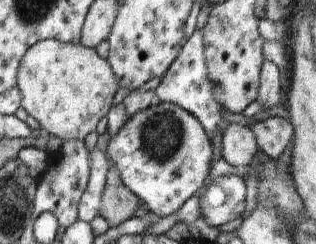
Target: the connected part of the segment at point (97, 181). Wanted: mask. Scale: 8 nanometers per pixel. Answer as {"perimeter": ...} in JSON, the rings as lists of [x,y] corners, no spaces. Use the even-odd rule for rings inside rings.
{"perimeter":[[[96,148],[90,155],[90,174],[86,190],[82,193],[77,208],[78,219],[89,223],[93,218],[99,216],[99,206],[102,198],[102,191],[106,184],[107,172],[110,164],[108,164],[108,156],[106,152],[99,151]]]}

